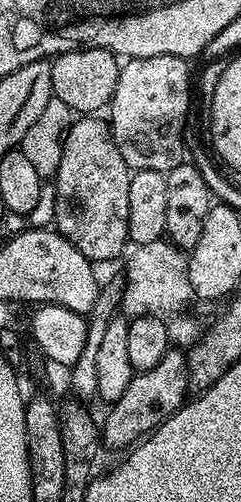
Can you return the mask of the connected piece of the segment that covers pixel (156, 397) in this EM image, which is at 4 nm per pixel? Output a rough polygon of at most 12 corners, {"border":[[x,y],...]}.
{"border":[[168,348],[136,373],[101,421],[102,444],[126,450],[183,406],[187,353]]}

